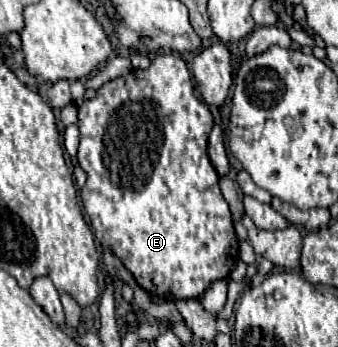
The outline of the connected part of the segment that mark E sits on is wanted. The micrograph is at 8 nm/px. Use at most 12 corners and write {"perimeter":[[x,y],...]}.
{"perimeter":[[177,53],[81,103],[103,247],[151,295],[239,261]]}

